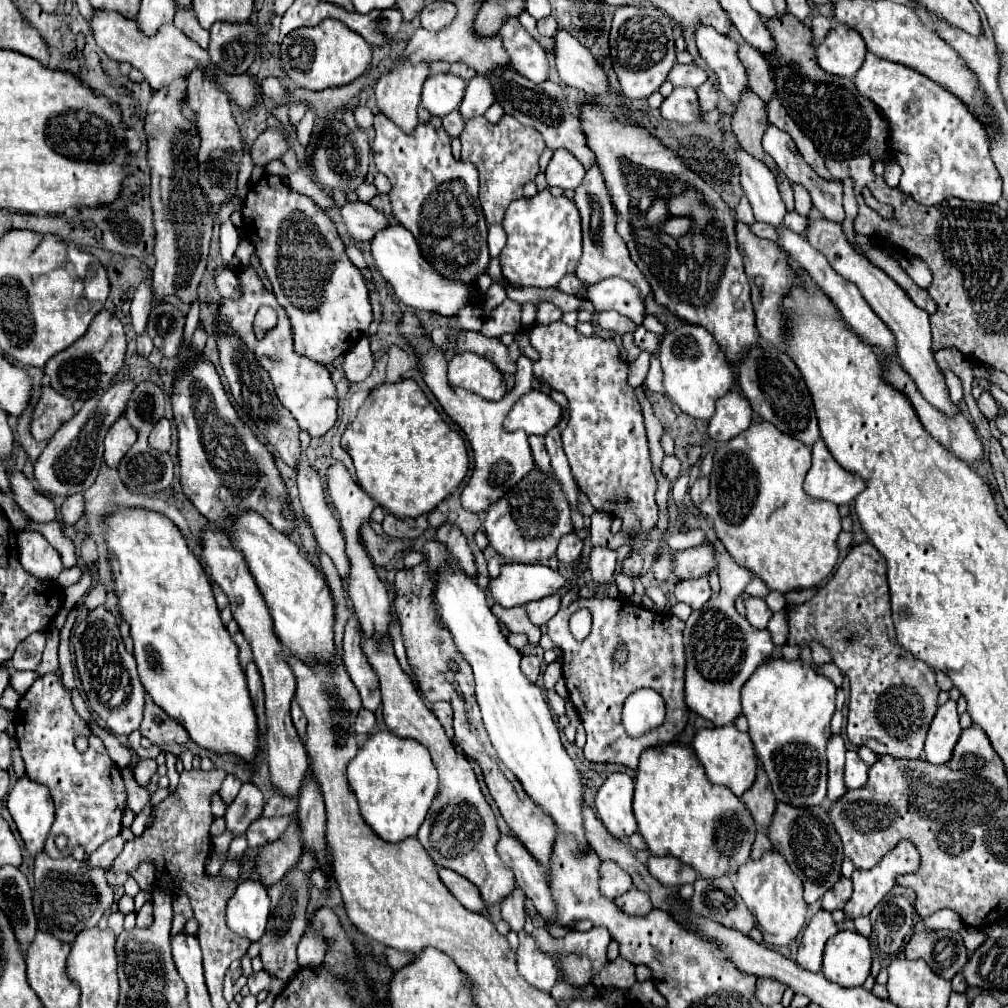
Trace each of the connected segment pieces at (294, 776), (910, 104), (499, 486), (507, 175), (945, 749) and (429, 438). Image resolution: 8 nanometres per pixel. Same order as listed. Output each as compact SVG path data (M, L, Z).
M218 528L204 530L204 552L202 552L202 562L210 568L212 580L224 590L224 594L230 600L234 620L238 622L244 638L252 646L254 662L262 674L264 680L264 694L266 694L266 716L268 716L268 730L266 730L266 758L270 766L270 780L276 788L278 794L284 798L298 798L302 792L302 782L308 774L310 762L306 748L302 740L296 734L296 728L292 726L290 718L290 702L296 694L296 678L286 662L286 648L282 642L278 642L278 636L274 634L272 618L268 614L268 608L256 588L254 578L250 576L244 558L232 548L230 540L226 534L222 534Z
M866 54L854 84L890 122L890 144L902 166L898 188L904 194L910 194L924 206L940 204L940 200L952 196L968 202L998 204L1002 198L1002 180L988 152L984 124L966 110L960 98L954 98L954 94L918 70L882 60L874 54Z
M404 314L400 332L410 340L412 348L416 350L416 354L420 358L420 366L422 366L422 372L424 372L424 382L428 384L428 388L432 390L432 394L436 396L436 400L440 402L444 412L462 428L462 432L470 440L470 446L472 446L472 452L474 452L474 472L472 472L470 482L462 490L462 506L466 510L472 510L474 514L482 514L482 512L488 510L488 506L492 506L502 496L506 496L508 490L512 490L526 474L530 474L536 468L534 458L532 458L532 450L530 450L530 444L528 444L528 436L522 434L522 430L516 430L516 432L508 434L502 428L502 422L504 422L506 414L512 410L514 402L520 396L524 396L526 392L532 390L532 378L534 378L532 360L521 355L516 362L517 372L514 388L502 400L486 402L484 398L478 398L472 392L452 388L448 384L448 380L446 380L446 364L448 362L446 362L442 352L432 350L432 342L424 336L422 322L416 316Z
M508 114L502 116L498 124L488 122L484 116L466 120L466 128L460 134L462 140L462 160L470 162L480 172L480 204L488 224L500 224L504 212L512 200L522 196L526 182L534 180L538 174L538 158L544 152L546 144L538 130L522 126L516 118Z
M948 700L946 704L938 706L936 716L930 722L930 730L924 744L926 760L932 764L946 764L952 756L954 744L958 742L962 728L958 724L956 702Z
M412 378L374 388L342 434L342 448L352 456L366 494L398 518L430 514L468 472L464 440L440 418Z

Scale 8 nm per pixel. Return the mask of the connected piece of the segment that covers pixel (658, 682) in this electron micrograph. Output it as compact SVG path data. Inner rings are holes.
M606 596L580 598L570 608L560 608L558 614L548 622L546 634L556 646L562 648L562 670L568 694L586 728L588 740L584 746L584 756L590 762L614 762L636 770L638 758L646 748L672 742L674 736L686 726L688 708L684 704L686 660L682 630L684 622L676 616L648 610L628 600L610 600ZM580 608L588 608L592 612L592 632L584 642L576 642L568 628L570 616ZM618 642L624 642L628 646L628 660L622 666L616 666L612 662L612 652ZM638 688L652 688L664 698L666 722L664 728L652 730L652 734L630 738L622 728L620 712L626 696Z

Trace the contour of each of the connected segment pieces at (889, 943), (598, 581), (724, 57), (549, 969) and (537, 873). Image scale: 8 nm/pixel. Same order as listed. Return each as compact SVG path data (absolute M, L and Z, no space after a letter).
M896 884L890 894L886 894L886 898L880 902L880 914L874 922L880 952L898 954L912 934L914 922L914 890Z
M592 548L588 570L596 586L608 586L616 574L616 552L606 548Z
M694 24L694 38L700 58L716 76L722 94L734 104L744 88L748 88L746 68L736 56L736 42L718 34L706 24Z
M526 932L520 934L520 948L516 952L516 958L518 958L518 972L522 974L522 978L526 978L530 986L548 992L552 990L558 976L556 966L550 956L546 956L534 946L534 940Z
M502 834L496 852L502 862L514 872L516 884L522 888L526 898L530 898L538 914L546 920L554 916L554 904L550 902L550 890L546 884L544 866L526 850L526 846L514 834Z

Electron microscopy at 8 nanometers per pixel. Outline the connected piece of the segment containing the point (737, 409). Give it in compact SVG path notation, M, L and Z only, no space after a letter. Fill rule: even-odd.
M728 392L718 398L716 412L708 420L708 436L716 442L728 442L744 432L752 422L752 408L738 392Z

